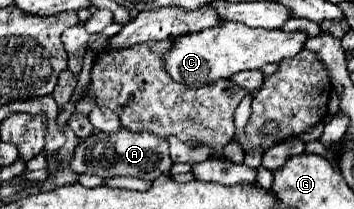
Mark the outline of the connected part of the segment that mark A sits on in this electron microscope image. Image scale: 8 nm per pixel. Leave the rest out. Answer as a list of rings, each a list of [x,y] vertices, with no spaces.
[[[121,128],[115,134],[91,134],[83,144],[75,148],[71,170],[77,174],[95,174],[101,178],[113,176],[135,176],[141,180],[155,180],[159,176],[169,176],[173,160],[169,156],[169,142],[151,136],[151,132],[127,132]]]

